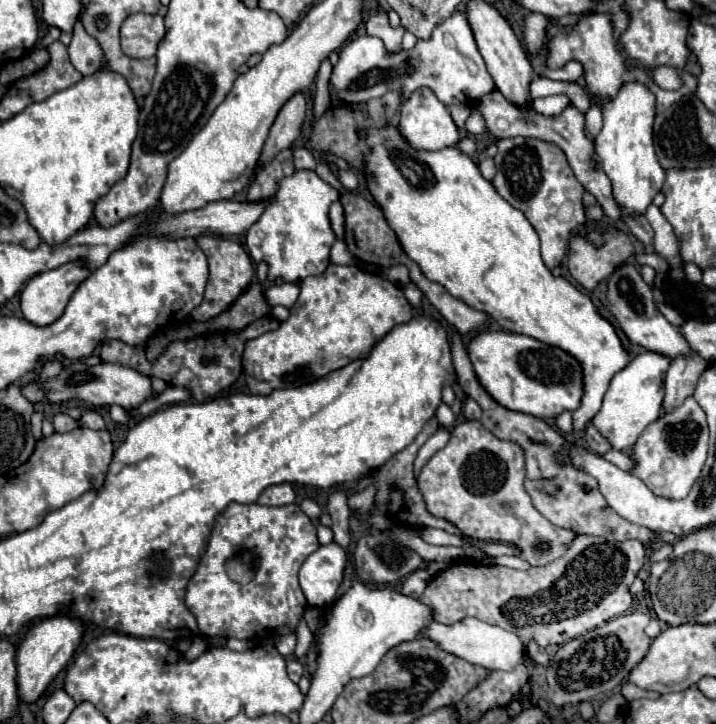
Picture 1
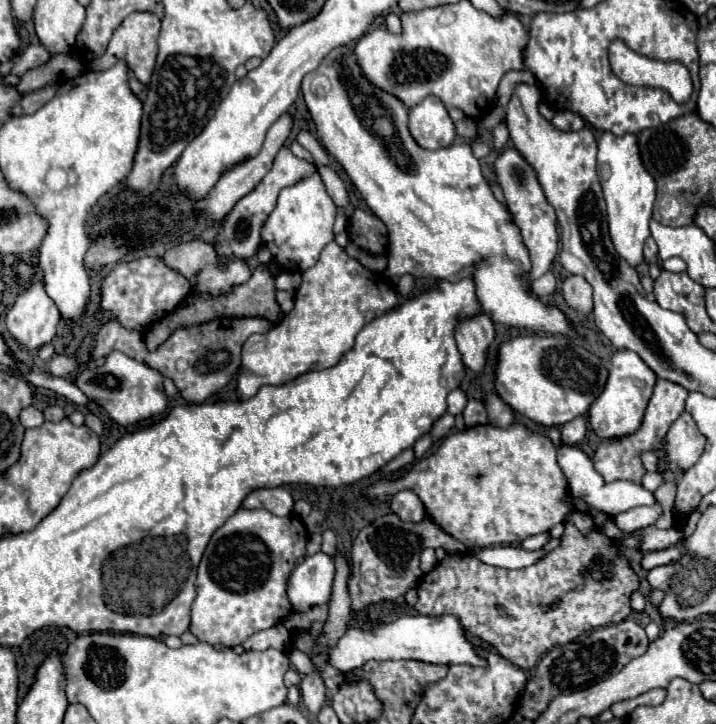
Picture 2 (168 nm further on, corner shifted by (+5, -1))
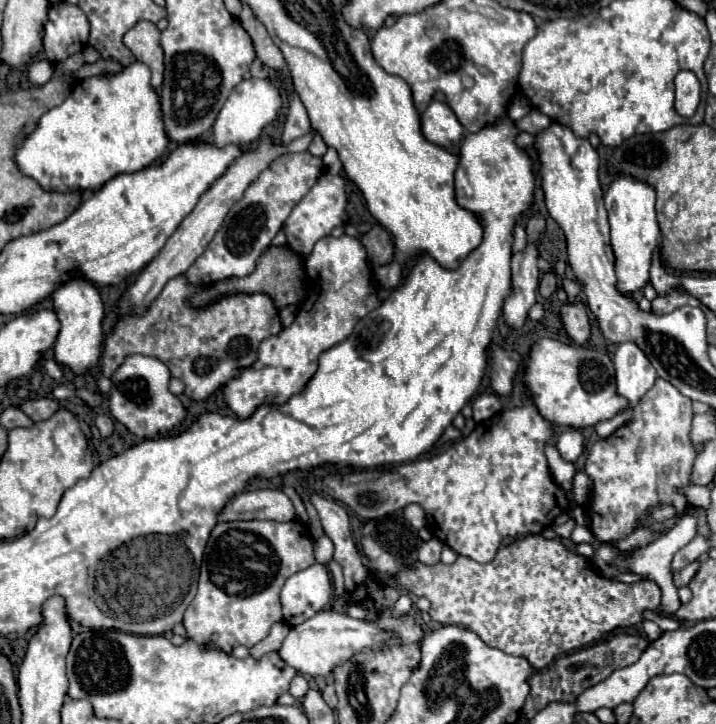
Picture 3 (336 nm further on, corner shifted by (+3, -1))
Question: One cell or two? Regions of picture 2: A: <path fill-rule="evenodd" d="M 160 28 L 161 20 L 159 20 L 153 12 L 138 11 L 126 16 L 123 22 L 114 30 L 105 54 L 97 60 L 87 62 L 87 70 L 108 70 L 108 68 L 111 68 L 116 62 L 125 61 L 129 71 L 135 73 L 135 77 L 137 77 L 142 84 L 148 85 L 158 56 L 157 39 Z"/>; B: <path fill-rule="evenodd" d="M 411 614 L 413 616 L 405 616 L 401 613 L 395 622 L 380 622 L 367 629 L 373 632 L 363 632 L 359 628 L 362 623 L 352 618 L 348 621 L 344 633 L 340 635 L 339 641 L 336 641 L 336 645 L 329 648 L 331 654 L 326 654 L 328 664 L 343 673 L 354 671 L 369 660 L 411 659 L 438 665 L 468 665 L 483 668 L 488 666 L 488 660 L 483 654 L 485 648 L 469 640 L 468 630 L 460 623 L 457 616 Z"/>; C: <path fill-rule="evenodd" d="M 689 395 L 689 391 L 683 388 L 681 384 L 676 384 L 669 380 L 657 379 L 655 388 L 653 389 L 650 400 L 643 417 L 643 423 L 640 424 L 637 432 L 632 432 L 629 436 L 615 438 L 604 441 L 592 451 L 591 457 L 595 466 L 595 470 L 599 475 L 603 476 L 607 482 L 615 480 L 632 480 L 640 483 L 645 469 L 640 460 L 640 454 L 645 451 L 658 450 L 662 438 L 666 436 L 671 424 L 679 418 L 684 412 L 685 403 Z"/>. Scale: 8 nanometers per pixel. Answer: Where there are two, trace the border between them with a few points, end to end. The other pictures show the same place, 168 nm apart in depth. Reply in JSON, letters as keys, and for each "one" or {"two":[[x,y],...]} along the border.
{"A":"one","B":"one","C":"one"}

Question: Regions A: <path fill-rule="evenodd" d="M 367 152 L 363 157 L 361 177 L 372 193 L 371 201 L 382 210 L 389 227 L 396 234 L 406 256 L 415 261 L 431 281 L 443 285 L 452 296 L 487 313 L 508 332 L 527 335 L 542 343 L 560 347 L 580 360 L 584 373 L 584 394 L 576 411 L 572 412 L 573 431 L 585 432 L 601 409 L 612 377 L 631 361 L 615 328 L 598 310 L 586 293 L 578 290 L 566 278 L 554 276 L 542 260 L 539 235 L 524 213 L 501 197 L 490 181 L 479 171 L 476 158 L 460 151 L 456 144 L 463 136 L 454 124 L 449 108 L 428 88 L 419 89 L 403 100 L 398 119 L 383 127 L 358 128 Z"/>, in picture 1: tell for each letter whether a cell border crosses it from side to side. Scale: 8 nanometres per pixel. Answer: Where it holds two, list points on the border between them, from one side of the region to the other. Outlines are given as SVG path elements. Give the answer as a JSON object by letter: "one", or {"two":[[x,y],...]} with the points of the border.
{"A":{"two":[[397,120],[399,132],[416,148],[438,150],[446,146],[455,146]]}}

